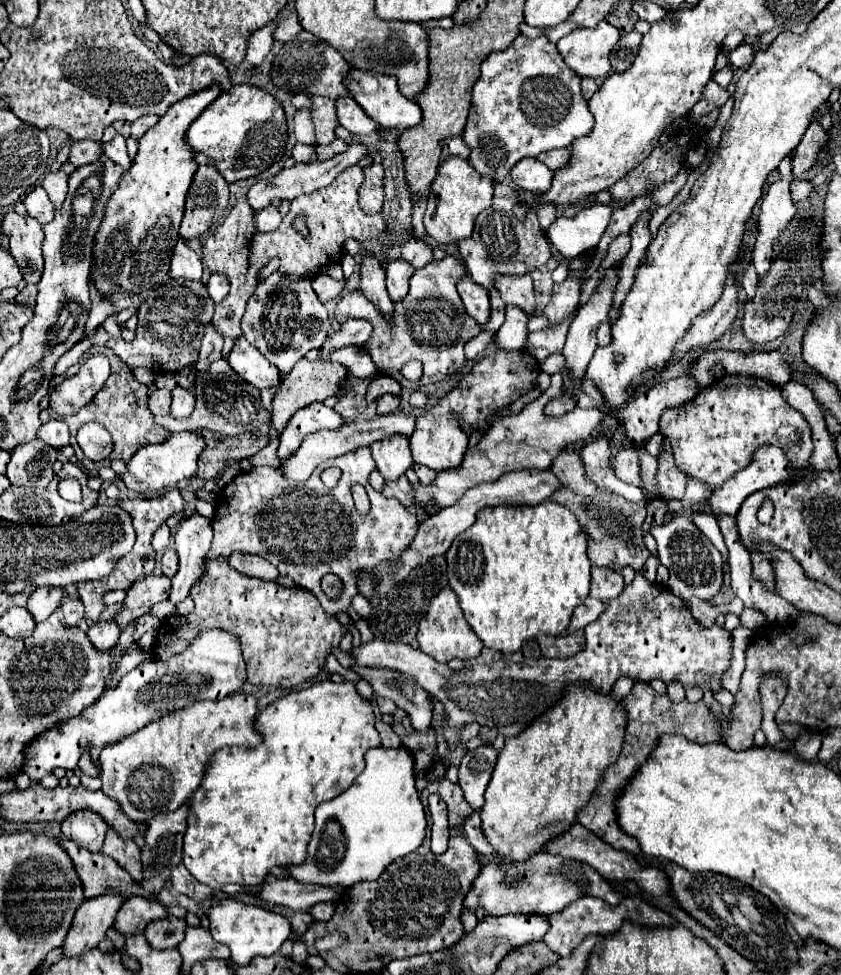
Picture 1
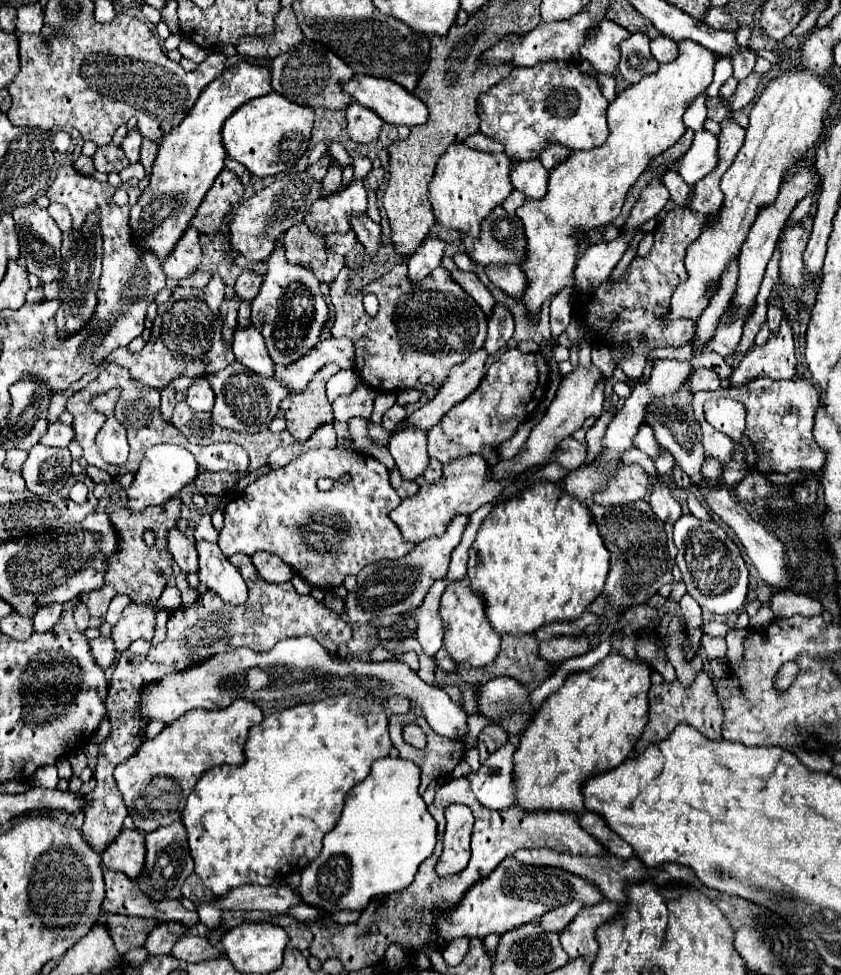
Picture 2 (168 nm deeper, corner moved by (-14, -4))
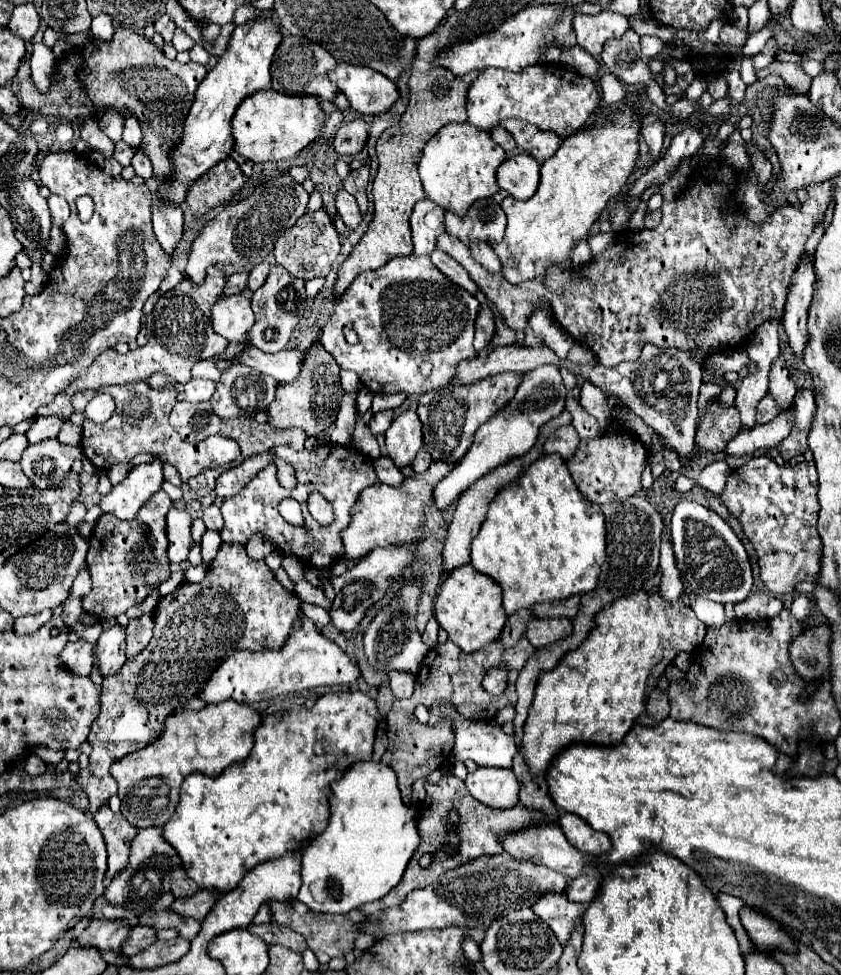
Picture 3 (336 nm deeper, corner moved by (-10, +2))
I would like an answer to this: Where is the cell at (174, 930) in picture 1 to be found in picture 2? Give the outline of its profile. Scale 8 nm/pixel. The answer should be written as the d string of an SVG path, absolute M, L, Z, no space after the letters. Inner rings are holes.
M160 923L154 927L154 931L150 931L150 935L146 937L144 949L152 955L160 955L166 953L174 947L174 943L184 935L184 927L178 923Z

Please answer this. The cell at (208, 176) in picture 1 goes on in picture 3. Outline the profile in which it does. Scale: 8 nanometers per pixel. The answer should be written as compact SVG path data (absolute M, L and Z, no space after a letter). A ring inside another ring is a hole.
M232 157L220 161L190 187L186 201L192 215L204 217L212 209L232 201L232 197L244 187L244 181L246 177Z

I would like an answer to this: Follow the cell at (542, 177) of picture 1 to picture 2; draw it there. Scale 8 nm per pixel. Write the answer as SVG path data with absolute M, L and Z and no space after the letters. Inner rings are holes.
M538 159L516 163L510 173L510 181L516 191L526 195L526 199L542 199L548 187L548 171Z

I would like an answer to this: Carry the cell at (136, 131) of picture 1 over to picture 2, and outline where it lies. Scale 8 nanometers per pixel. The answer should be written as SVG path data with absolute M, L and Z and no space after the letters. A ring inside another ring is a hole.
M144 139L144 141L142 141L142 149L140 149L140 163L142 163L144 169L146 169L146 175L152 173L152 163L154 163L154 159L156 159L156 143Z

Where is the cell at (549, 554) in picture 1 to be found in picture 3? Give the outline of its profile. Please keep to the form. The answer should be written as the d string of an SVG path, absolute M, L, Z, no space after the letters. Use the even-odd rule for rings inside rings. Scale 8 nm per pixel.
M544 453L534 461L518 481L502 487L490 503L488 515L480 533L472 541L470 563L476 571L494 579L502 589L502 603L506 615L520 609L530 609L538 603L554 603L570 599L578 593L588 593L596 587L600 567L606 557L606 527L598 505L586 501L574 485L566 461L558 455Z

